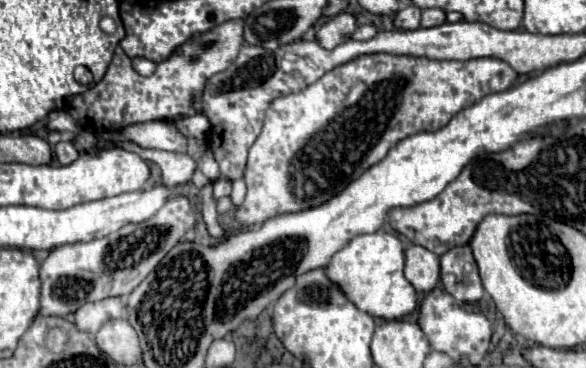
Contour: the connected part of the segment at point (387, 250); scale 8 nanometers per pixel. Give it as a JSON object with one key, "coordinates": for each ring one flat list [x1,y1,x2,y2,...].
{"coordinates":[[384,230,374,234,360,234,352,238,342,250,338,250,328,266,324,268,332,284,340,286,346,298,362,312,368,312,374,318,400,320,406,314,414,312,418,306,416,290,404,278,404,246,402,242]]}

